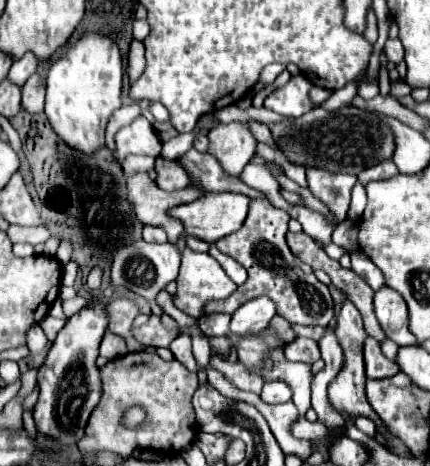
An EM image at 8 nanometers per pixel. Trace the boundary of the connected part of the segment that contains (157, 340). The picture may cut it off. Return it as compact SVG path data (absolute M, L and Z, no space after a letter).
M152 315L146 325L134 329L134 339L146 347L168 347L176 339L178 331L166 331L160 323L160 317Z

